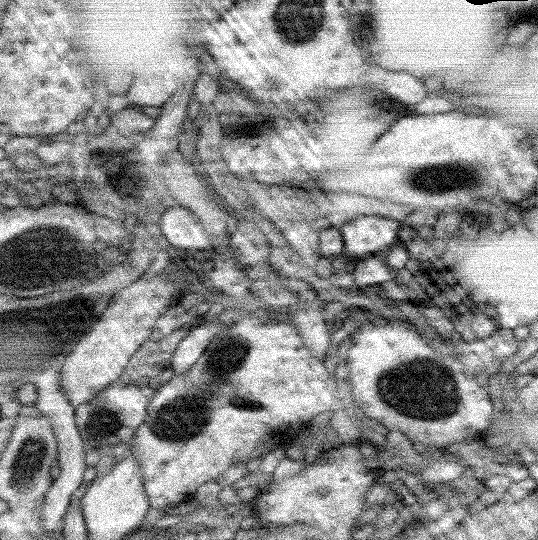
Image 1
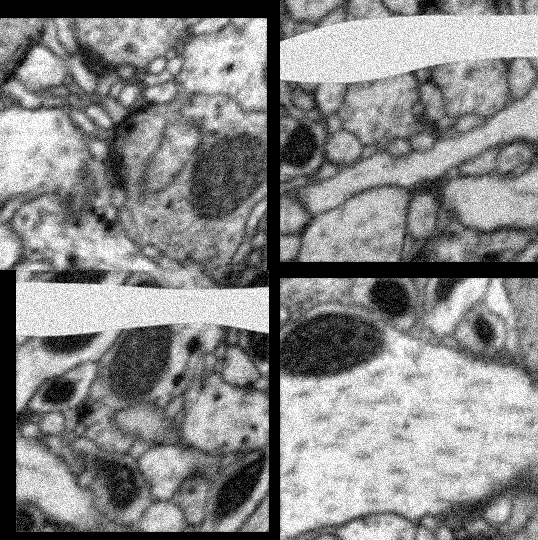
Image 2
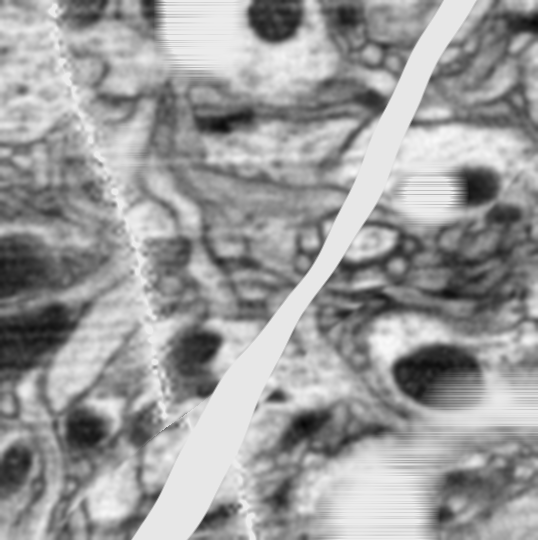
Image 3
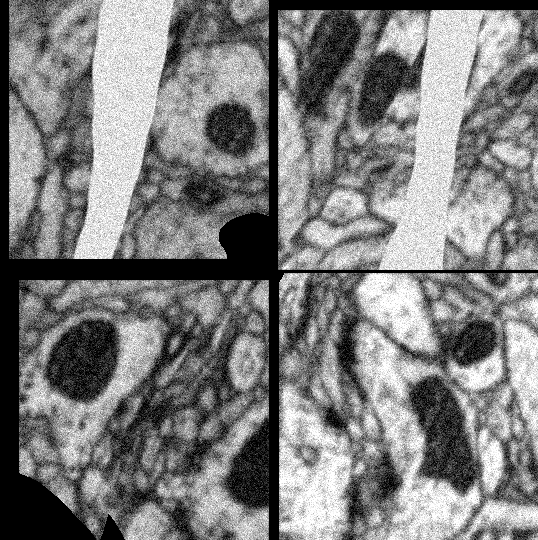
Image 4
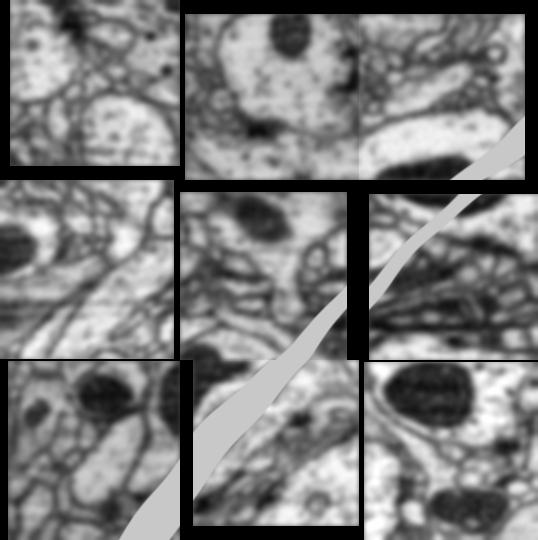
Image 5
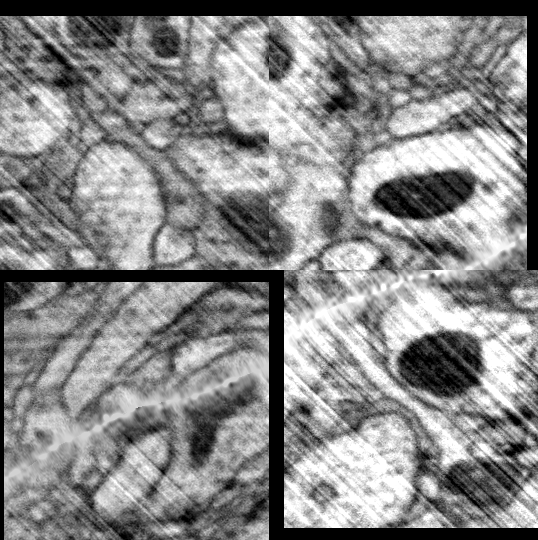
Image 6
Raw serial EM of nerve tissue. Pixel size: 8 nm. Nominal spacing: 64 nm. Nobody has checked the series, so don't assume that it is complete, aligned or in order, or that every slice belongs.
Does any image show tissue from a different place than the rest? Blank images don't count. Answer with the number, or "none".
2

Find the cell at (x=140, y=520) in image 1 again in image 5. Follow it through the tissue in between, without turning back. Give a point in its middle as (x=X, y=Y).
(x=104, y=472)

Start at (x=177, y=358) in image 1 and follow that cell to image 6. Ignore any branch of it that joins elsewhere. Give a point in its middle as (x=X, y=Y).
(x=188, y=357)

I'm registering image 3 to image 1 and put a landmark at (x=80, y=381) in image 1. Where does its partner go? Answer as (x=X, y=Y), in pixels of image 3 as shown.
(x=59, y=391)

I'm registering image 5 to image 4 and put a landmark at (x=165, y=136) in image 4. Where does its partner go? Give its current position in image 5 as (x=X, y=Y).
(x=332, y=80)

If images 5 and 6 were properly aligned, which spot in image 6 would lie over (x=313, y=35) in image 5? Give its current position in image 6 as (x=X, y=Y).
(x=297, y=54)

